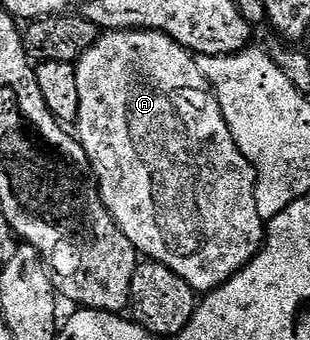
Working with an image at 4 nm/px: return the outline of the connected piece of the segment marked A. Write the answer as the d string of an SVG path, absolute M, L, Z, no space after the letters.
M135 29L133 31L107 31L99 34L92 49L88 49L88 53L82 55L76 66L78 69L76 85L80 89L80 113L76 124L76 138L88 157L90 170L94 173L98 191L102 194L102 200L108 213L112 213L116 225L120 225L124 237L132 241L139 256L162 263L168 269L172 269L172 273L184 277L184 281L188 281L188 285L196 293L214 291L221 283L229 281L238 271L243 271L256 258L262 247L262 241L266 238L264 221L260 217L260 209L256 207L258 175L253 165L244 157L244 153L240 153L224 121L224 113L220 109L218 98L214 96L214 88L210 86L204 73L200 73L197 58L160 31Z

